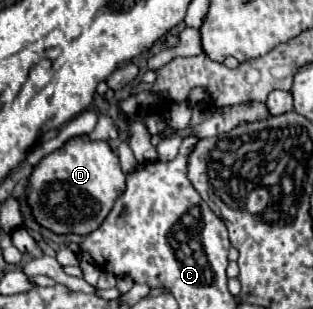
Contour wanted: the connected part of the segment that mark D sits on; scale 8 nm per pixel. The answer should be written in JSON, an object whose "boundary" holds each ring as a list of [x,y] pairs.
{"boundary":[[[72,137],[64,147],[46,155],[34,167],[26,191],[28,205],[36,221],[54,233],[86,235],[110,213],[114,201],[126,187],[126,175],[120,169],[118,157],[106,141],[90,141],[88,137]]]}

